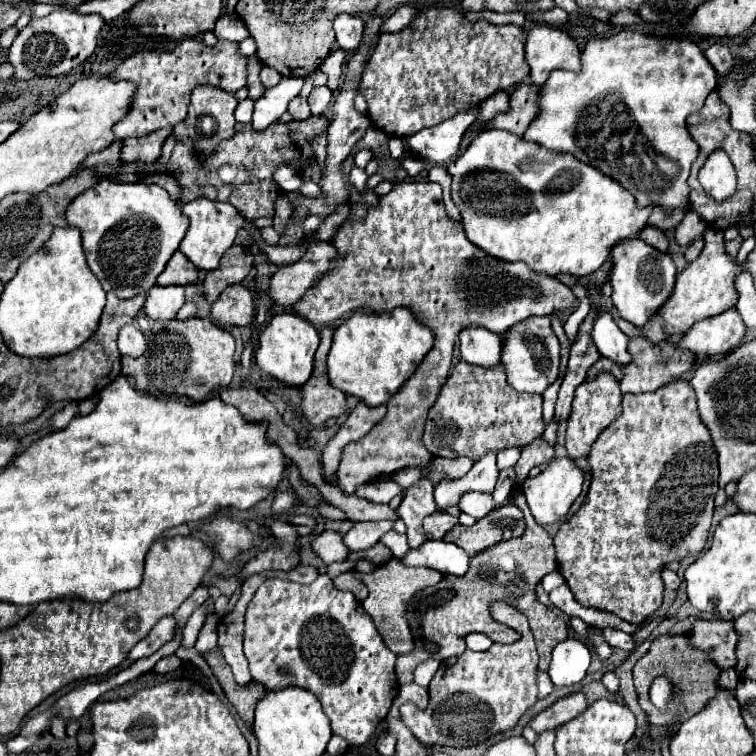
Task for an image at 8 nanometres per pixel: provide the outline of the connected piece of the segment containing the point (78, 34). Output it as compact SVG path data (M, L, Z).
M56 9L42 19L32 19L16 35L8 51L8 63L14 67L12 79L18 83L18 81L32 81L36 77L54 77L68 73L72 67L80 65L94 53L102 25L104 19L96 13L78 15L66 9Z

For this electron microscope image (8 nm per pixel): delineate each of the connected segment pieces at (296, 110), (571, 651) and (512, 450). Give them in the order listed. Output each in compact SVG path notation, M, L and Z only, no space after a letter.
M300 95L292 99L292 103L288 105L288 113L290 113L292 119L296 119L296 121L302 121L302 119L306 119L306 117L312 115L310 109L308 109L308 101L306 101L304 97L300 97Z
M568 637L566 641L560 641L554 647L548 673L556 687L564 687L582 681L588 667L590 667L588 647L582 641Z
M514 445L514 447L500 449L498 451L498 469L510 469L510 467L514 467L524 449L526 449L526 445Z

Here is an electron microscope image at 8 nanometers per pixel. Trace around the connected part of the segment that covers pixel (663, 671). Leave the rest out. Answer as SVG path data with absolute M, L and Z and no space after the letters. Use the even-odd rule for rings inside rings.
M680 633L680 635L660 635L652 641L648 653L644 653L638 659L638 663L634 665L634 687L636 687L636 693L638 693L638 703L648 715L652 715L650 724L654 727L662 727L668 733L672 727L678 727L682 721L686 721L690 717L690 711L696 713L706 705L706 701L718 689L718 685L716 685L718 673L720 673L720 669L716 665L712 665L712 661L708 661L708 657L704 657L702 651L696 651L688 645L688 639L686 639L684 633ZM658 675L666 675L672 681L676 681L678 699L672 701L668 705L668 709L664 709L664 711L656 709L648 699L648 689L650 689L654 677L658 677ZM690 675L692 675L692 683L690 683Z

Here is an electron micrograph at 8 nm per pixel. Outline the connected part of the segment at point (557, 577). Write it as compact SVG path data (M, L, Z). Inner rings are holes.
M552 571L552 573L548 573L548 575L542 577L542 587L544 587L544 591L552 591L552 589L564 585L564 583L566 583L566 581L564 581L564 577L562 577L560 571Z

